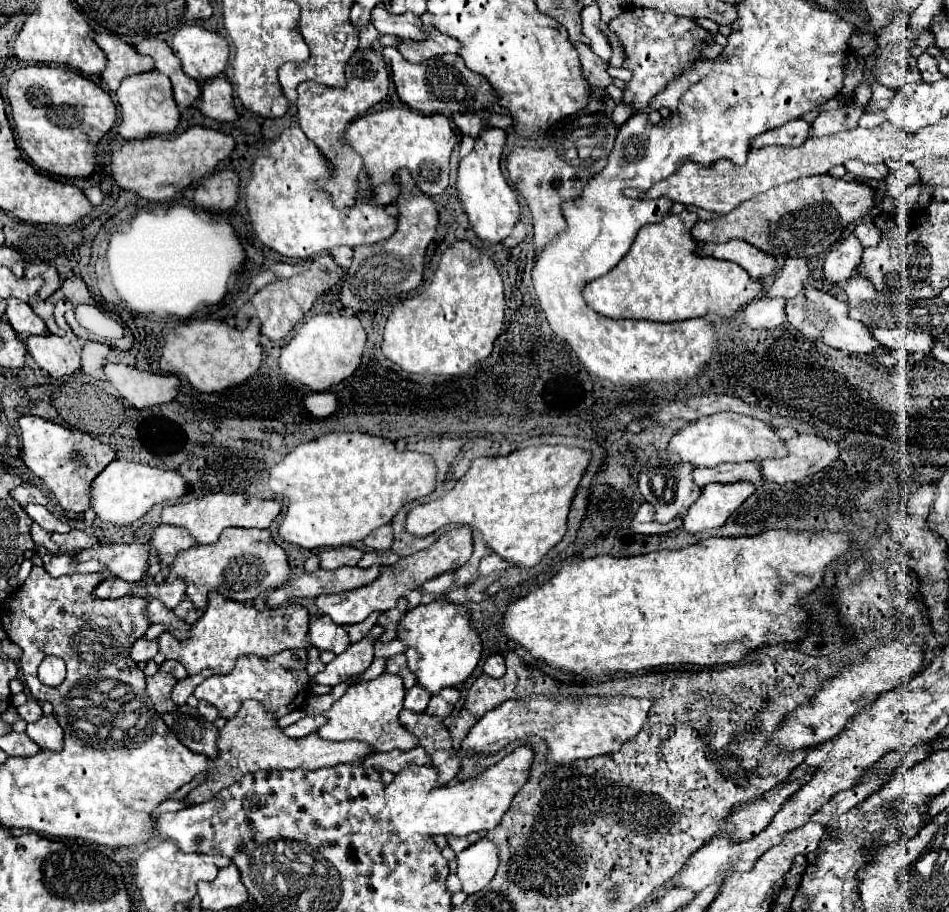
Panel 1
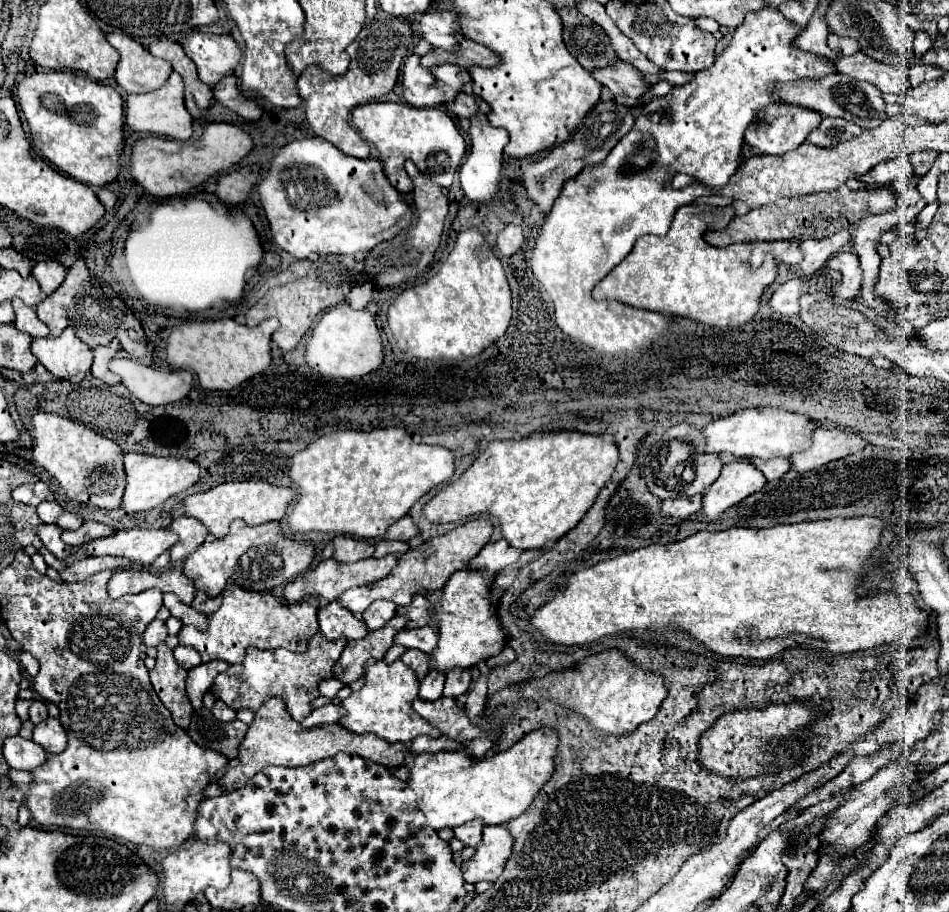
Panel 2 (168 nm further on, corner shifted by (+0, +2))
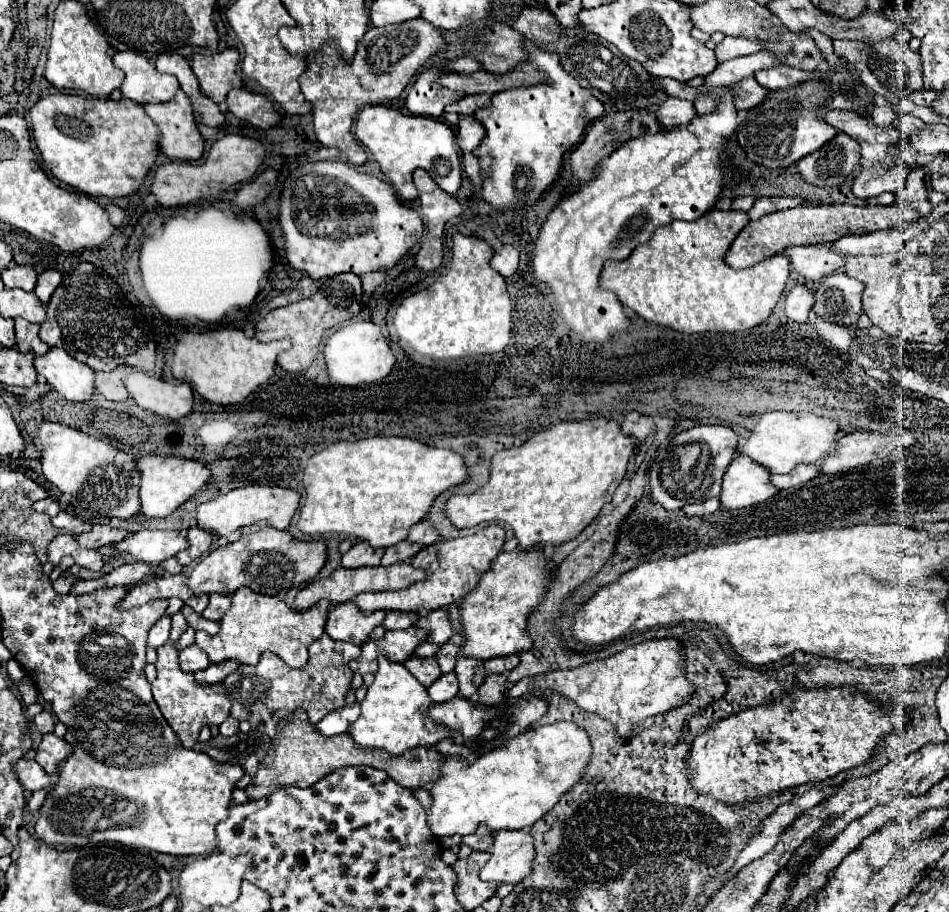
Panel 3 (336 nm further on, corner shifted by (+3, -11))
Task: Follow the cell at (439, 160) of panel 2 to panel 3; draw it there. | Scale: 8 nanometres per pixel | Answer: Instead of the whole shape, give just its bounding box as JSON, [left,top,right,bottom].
[355,104,461,202]

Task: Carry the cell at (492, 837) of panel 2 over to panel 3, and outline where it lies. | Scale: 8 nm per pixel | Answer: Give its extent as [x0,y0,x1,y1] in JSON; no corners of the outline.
[479,830,535,882]

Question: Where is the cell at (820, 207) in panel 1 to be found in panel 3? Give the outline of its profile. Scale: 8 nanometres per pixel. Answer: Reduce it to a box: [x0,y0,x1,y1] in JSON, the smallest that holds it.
[725,204,919,268]

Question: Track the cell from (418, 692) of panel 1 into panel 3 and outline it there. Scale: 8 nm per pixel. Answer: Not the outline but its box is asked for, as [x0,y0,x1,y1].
[427,672,459,704]

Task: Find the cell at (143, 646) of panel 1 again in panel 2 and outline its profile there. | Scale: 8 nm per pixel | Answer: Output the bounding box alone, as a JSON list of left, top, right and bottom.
[142,619,168,647]

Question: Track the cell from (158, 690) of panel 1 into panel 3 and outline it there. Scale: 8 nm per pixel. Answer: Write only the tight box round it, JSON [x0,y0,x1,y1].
[151,612,231,748]

